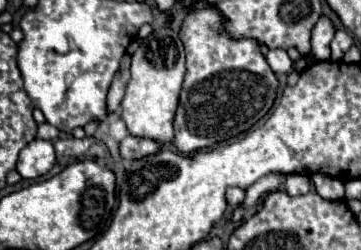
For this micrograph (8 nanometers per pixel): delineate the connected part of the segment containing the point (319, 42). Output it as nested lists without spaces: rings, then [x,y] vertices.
[[[321,18],[313,32],[311,32],[311,54],[313,54],[313,60],[329,60],[331,56],[331,40],[333,40],[333,34],[335,34],[335,28],[333,24],[329,22],[329,18]]]

